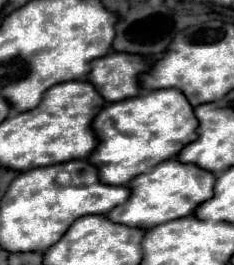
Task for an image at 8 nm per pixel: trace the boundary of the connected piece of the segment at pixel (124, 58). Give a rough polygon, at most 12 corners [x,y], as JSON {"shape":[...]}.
{"shape":[[139,55],[91,61],[87,81],[107,103],[141,93]]}

